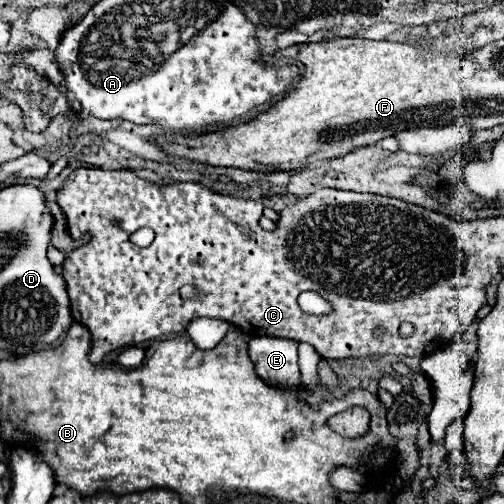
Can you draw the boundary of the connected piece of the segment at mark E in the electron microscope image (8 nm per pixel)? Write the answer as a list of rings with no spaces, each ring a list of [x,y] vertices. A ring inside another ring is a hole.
[[[252,336],[248,344],[250,360],[254,372],[272,386],[278,388],[298,388],[300,370],[298,370],[298,342],[288,338],[272,336]]]

